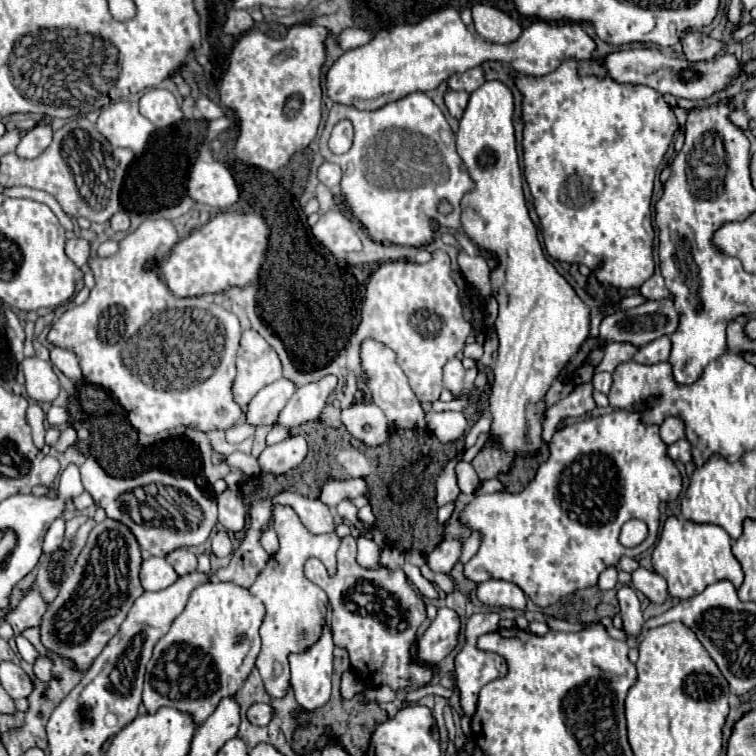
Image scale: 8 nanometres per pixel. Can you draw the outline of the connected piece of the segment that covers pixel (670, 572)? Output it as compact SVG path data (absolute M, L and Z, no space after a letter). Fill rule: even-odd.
M670 516L664 522L660 542L652 552L652 570L668 582L668 592L674 598L696 596L718 580L730 580L736 588L740 588L744 574L730 546L732 538L724 528L716 524L696 524L682 516Z

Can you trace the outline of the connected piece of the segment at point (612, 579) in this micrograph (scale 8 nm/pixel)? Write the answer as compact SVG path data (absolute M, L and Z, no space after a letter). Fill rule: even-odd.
M610 566L610 568L606 568L606 570L600 574L600 578L598 578L598 588L608 590L608 588L614 588L616 584L618 584L616 568L614 568L614 566Z

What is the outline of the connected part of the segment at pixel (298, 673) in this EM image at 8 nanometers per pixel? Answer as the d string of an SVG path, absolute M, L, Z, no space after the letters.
M322 626L322 636L306 652L290 654L290 684L296 694L296 702L304 710L322 708L330 700L330 682L332 682L332 632L330 626Z

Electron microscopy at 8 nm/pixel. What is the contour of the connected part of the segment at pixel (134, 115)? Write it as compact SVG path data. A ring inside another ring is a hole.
M116 102L102 108L96 128L112 146L128 148L138 156L144 152L152 132L160 129L140 114L138 102Z

